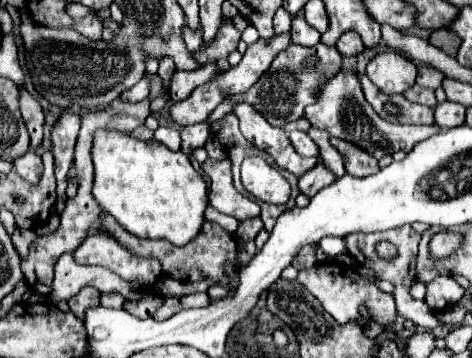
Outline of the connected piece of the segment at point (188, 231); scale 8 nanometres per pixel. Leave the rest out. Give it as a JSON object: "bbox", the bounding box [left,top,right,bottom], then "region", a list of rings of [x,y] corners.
{"bbox":[92,131,208,247],"region":[[[96,131],[92,161],[94,199],[128,233],[140,239],[164,239],[182,247],[202,229],[208,207],[208,185],[184,153],[174,153],[156,139],[146,143],[124,133]]]}

